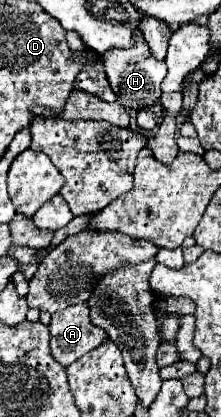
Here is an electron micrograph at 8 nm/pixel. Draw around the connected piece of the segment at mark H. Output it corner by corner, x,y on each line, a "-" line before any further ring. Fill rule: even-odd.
137,31
133,49
113,49
113,53
105,53
103,65
105,65
107,79
111,83
111,89
115,91
117,101
123,107
139,111
139,109
149,107
149,105
159,101
159,97
161,97
159,85
167,73
167,67
165,67
165,63
157,63
157,59
151,57
149,47
145,45
145,41
141,37
141,31

